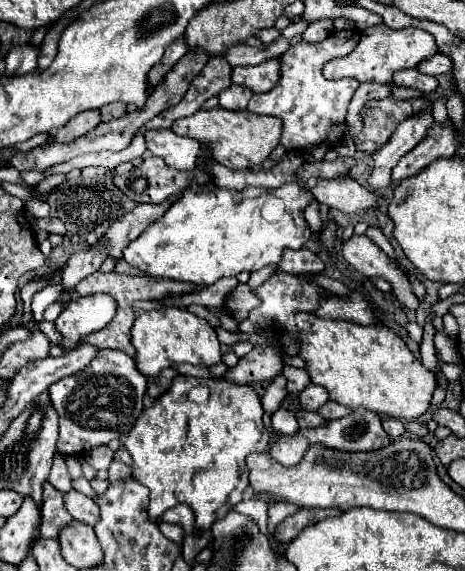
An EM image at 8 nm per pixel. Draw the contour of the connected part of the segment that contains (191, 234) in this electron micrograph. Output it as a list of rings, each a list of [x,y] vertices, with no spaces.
[[[298,182],[276,190],[250,186],[244,192],[226,188],[204,190],[202,186],[192,184],[186,188],[182,198],[176,200],[160,220],[148,224],[146,230],[136,240],[132,240],[122,254],[130,266],[140,268],[148,276],[172,278],[192,284],[214,284],[224,276],[238,276],[244,270],[256,272],[268,264],[278,264],[286,248],[298,250],[310,238],[310,226],[304,220],[304,208],[312,198],[314,196],[310,192],[302,192]]]

